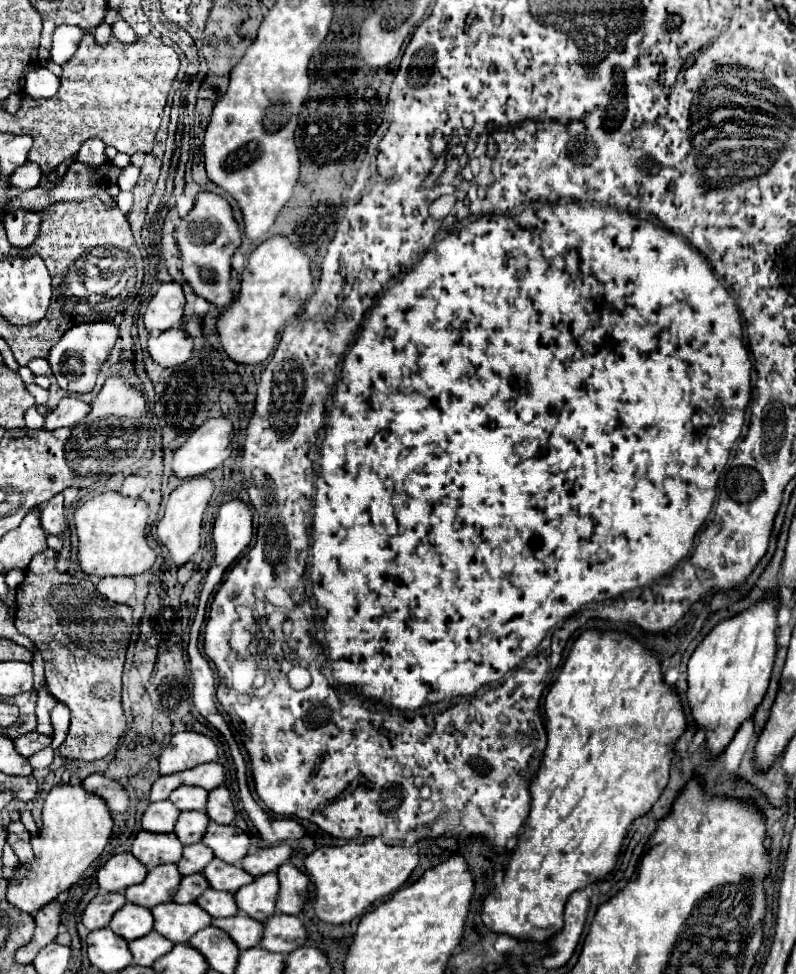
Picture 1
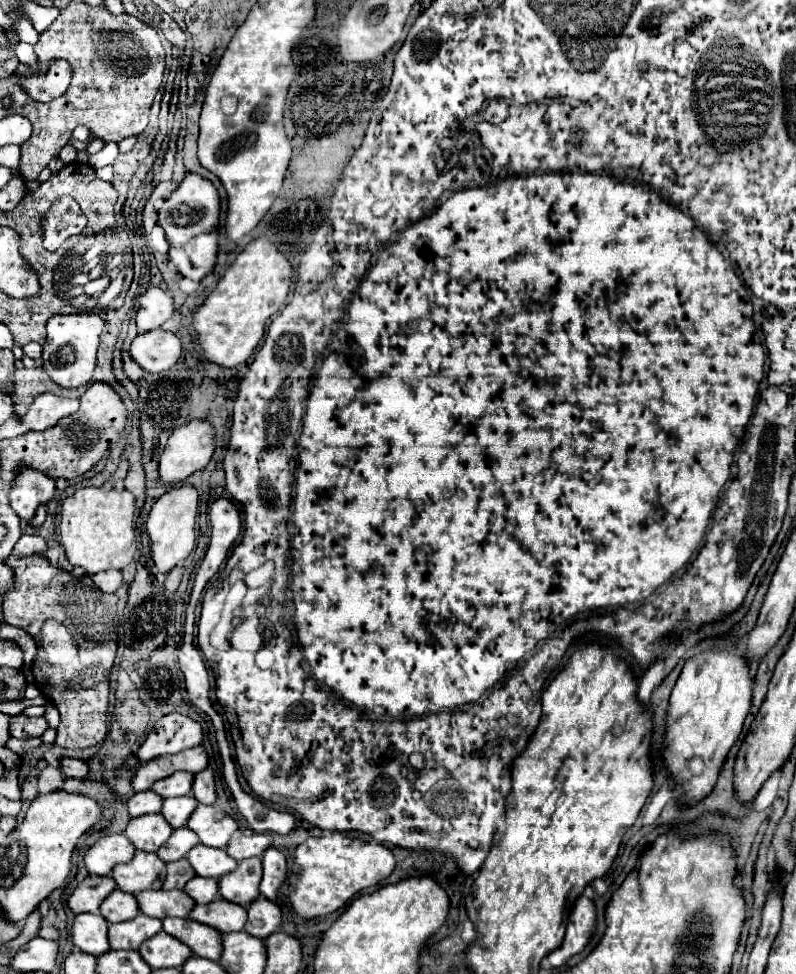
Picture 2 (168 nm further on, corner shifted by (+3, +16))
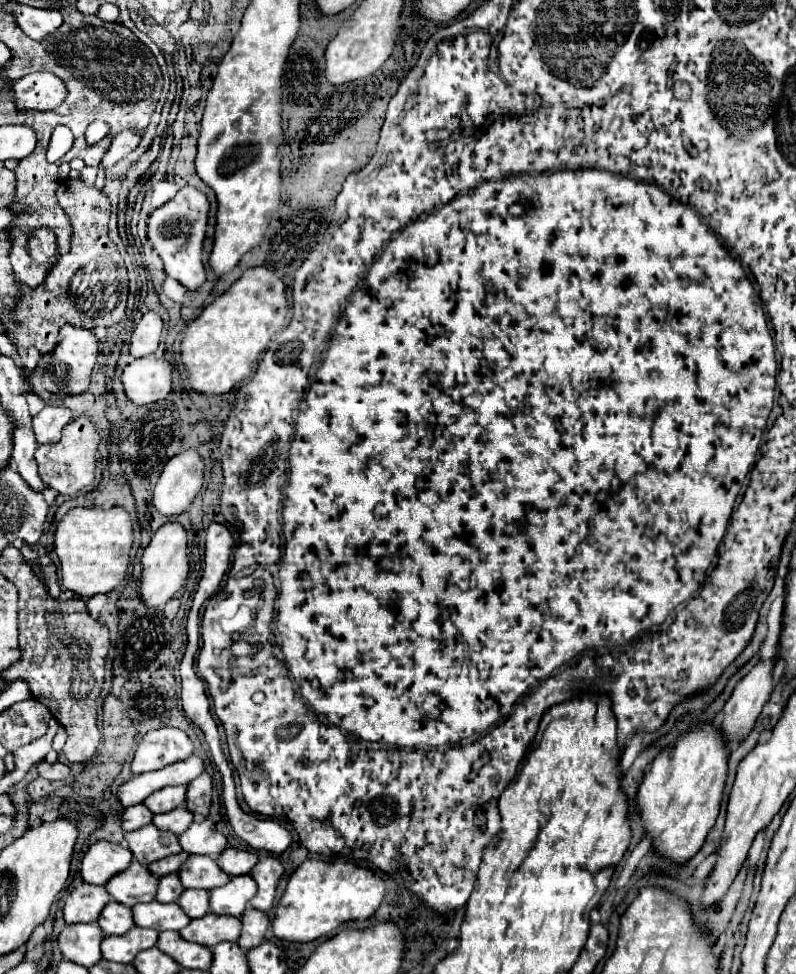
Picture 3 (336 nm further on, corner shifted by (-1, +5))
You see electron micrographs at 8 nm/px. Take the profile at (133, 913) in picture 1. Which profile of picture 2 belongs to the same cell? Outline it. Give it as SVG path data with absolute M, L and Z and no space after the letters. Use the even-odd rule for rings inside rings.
M113 890L101 904L101 914L107 922L127 922L139 914L139 906L133 894Z

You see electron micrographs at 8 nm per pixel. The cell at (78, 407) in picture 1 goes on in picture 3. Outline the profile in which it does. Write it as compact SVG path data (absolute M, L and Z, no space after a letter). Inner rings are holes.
M45 405L33 417L33 429L37 435L37 443L57 443L61 439L63 427L71 421L71 411L67 407Z

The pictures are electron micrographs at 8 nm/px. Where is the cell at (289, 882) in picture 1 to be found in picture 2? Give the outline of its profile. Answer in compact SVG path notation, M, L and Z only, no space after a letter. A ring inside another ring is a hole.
M267 848L261 858L261 864L263 864L263 880L261 880L259 892L265 898L275 900L279 894L279 888L285 880L285 874L287 874L287 860L279 850Z

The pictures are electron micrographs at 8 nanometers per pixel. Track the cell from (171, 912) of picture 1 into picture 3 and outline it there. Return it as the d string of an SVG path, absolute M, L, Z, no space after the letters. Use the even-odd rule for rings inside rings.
M159 901L137 903L133 907L133 917L135 925L149 927L155 931L165 931L165 929L181 931L191 921L191 917L185 915L185 911L177 903L159 903Z

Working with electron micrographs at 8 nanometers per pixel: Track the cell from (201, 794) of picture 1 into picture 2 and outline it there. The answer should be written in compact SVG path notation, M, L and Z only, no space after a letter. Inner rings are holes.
M175 772L173 776L167 776L165 780L157 780L157 784L153 784L153 792L157 792L163 798L185 796L191 792L191 786L193 786L191 772Z

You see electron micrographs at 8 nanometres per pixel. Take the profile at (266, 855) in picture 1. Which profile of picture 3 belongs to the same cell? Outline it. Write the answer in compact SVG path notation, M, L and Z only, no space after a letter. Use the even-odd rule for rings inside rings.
M233 847L225 849L219 855L219 859L217 859L219 867L225 873L229 873L231 877L233 875L245 875L245 873L249 873L257 865L257 861L259 861L259 857L255 853L251 853L251 851L239 851L239 849L233 849Z

